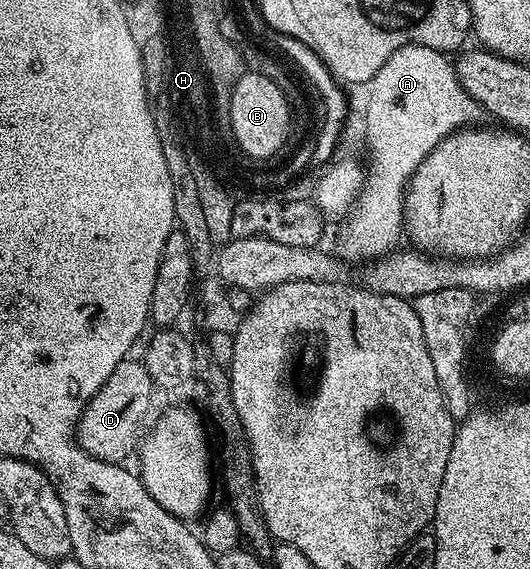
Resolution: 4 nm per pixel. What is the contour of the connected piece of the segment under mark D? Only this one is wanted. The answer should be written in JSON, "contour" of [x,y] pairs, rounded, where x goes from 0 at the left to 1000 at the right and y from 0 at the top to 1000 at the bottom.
{"contour":[[[240,629],[217,643],[209,664],[187,678],[187,685],[164,707],[145,745],[145,770],[155,791],[181,808],[234,817],[243,800],[253,800],[268,764],[266,743],[281,724],[281,708],[289,703],[292,677],[285,657],[264,631]]]}

